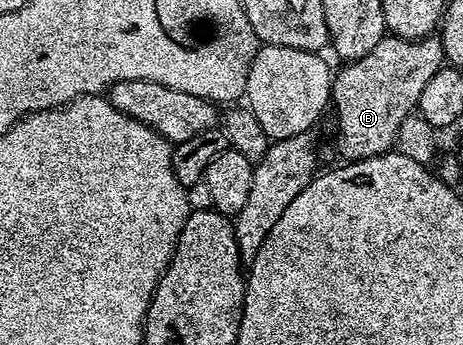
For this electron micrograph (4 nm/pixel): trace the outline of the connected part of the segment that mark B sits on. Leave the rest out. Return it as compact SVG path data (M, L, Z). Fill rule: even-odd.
M384 36L377 45L369 52L365 52L365 56L361 56L355 62L347 62L344 65L344 70L334 75L331 83L331 102L333 103L333 110L335 106L335 150L340 154L344 163L360 162L366 158L372 158L378 154L388 153L395 145L395 138L398 136L398 129L405 119L416 113L419 101L421 100L421 92L425 92L425 84L429 84L429 80L433 80L433 76L445 64L443 55L442 40L439 36L428 36L425 38L397 38L394 36Z

